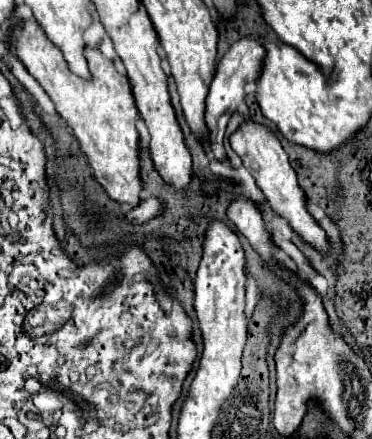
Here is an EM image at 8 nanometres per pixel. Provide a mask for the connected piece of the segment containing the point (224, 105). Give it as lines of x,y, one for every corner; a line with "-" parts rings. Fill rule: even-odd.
244,37
238,43
234,43
218,63
216,75
210,83
210,91
208,91
208,97
206,97
206,115
204,115
204,121
206,121
206,127
208,127
208,151
210,151
210,157
214,157
216,161
226,161
228,159
226,151
224,151
224,143
222,143
228,119
244,103
244,95
246,95
244,87
246,87
246,83
256,81
256,77
260,73
260,67
262,67
262,59
264,59
262,43
252,39
252,37

